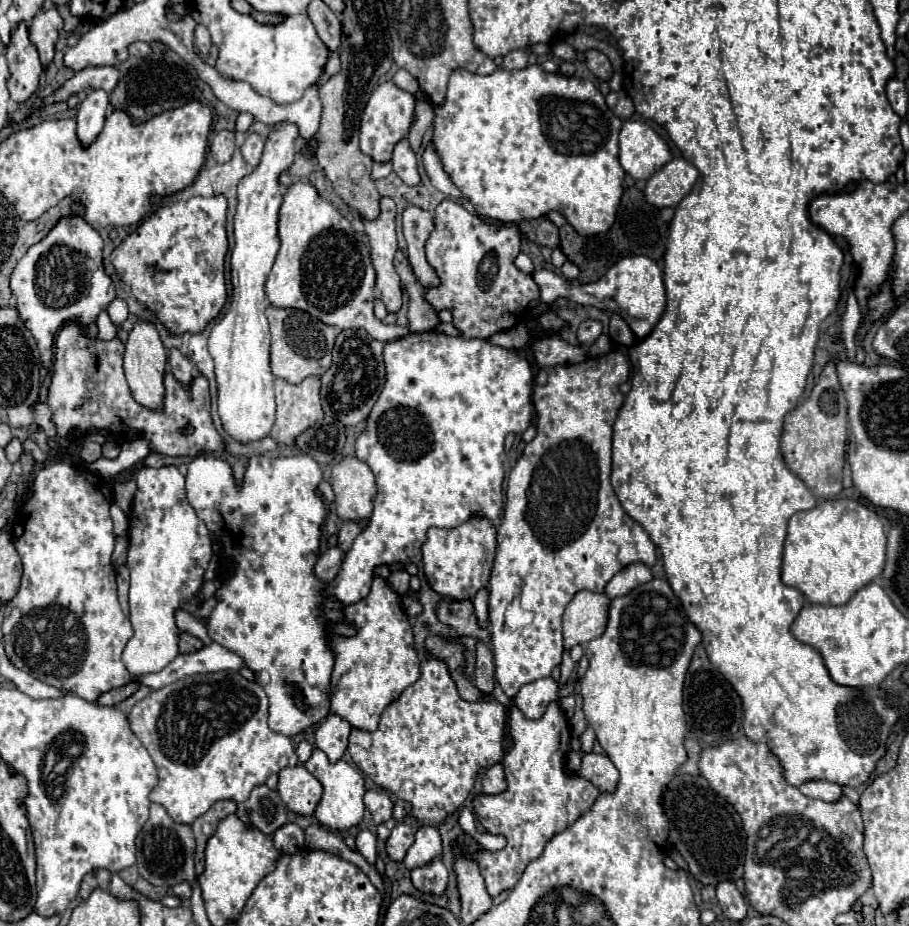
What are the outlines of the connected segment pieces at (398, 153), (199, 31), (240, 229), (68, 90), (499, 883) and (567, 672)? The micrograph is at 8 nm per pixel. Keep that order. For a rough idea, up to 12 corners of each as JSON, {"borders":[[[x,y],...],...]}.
{"borders":[[[408,141],[394,147],[392,167],[406,185],[420,185],[416,155]],[[204,25],[196,27],[194,45],[202,57],[210,55],[210,33]],[[298,127],[238,183],[232,301],[208,339],[224,431],[274,423],[264,281]],[[86,67],[64,83],[46,103],[66,101],[72,93],[100,87],[112,93],[118,67]],[[558,703],[510,707],[502,793],[474,797],[498,853],[476,851],[492,897],[600,795],[564,765]],[[568,651],[560,663],[562,677],[558,683],[560,687],[568,683],[574,663],[572,663]]]}

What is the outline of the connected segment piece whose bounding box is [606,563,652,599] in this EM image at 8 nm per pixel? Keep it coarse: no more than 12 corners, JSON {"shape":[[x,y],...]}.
{"shape":[[632,563],[616,573],[606,585],[610,599],[626,595],[650,581],[644,563]]}

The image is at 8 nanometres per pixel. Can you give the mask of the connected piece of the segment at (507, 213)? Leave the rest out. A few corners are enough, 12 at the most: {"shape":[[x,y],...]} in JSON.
{"shape":[[456,69],[432,143],[482,219],[610,229],[592,81]]}

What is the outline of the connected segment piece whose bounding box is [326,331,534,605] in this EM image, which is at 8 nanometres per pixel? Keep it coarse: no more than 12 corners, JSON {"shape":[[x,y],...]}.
{"shape":[[384,343],[356,439],[378,493],[328,585],[344,605],[430,527],[498,519],[532,419],[516,349]]}

